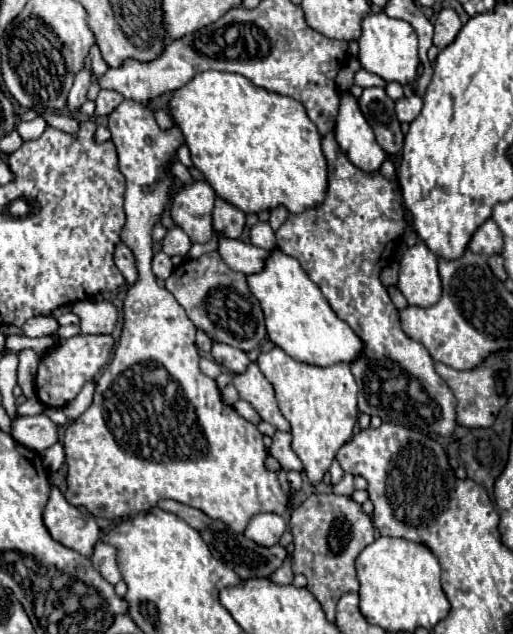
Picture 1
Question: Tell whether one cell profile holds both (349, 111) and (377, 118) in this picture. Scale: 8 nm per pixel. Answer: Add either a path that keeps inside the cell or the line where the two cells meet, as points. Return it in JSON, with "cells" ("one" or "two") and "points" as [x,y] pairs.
{"cells":"two","points":[[358,98],[361,113],[367,119],[371,129],[373,129],[377,143],[385,150],[389,157]]}

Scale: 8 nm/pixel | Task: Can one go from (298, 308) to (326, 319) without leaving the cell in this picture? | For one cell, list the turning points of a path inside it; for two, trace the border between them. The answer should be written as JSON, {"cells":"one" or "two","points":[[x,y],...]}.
{"cells":"one","points":[[327,316]]}

